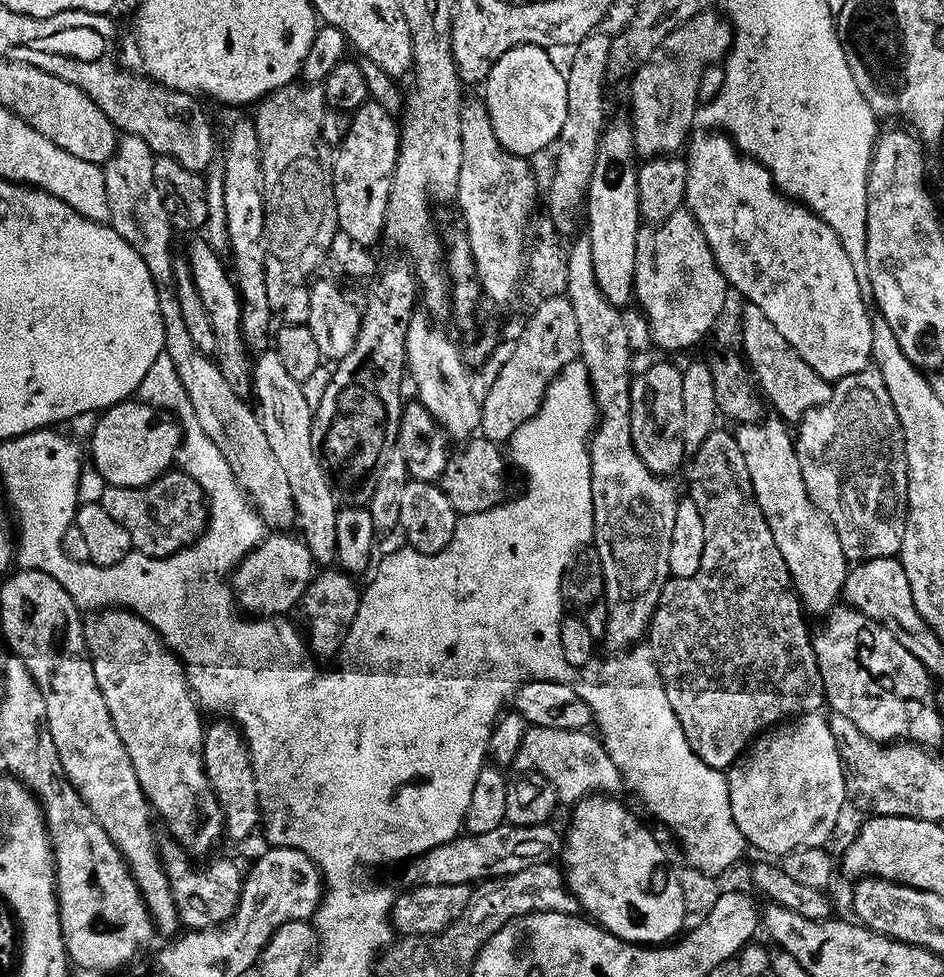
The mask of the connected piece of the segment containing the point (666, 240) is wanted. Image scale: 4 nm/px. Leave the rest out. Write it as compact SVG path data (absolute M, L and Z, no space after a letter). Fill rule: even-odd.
M681 210L674 214L673 218L664 224L655 226L641 227L638 234L638 250L636 251L636 290L635 299L640 300L640 304L644 307L644 312L648 315L648 328L652 331L652 340L664 352L684 352L687 348L692 348L695 344L700 344L712 332L712 327L720 320L720 315L724 312L724 307L728 304L728 292L730 293L730 285L723 274L720 272L719 266L716 264L714 254L710 250L710 242L706 242L706 234L702 234L702 226L698 226L698 222L692 217L692 213L687 210Z

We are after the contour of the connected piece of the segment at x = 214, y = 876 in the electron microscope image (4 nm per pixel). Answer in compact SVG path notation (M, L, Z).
M175 842L163 845L162 859L170 878L176 909L181 925L194 932L215 930L231 920L240 909L240 899L244 889L245 873L232 860L220 860L208 869L192 868L193 861L187 852Z

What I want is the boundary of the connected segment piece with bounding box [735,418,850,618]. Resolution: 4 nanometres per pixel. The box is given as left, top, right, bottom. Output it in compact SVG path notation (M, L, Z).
M768 418L763 421L759 430L740 430L735 433L735 437L740 452L745 455L756 500L761 506L762 514L765 515L766 523L774 534L774 542L778 542L778 550L782 550L782 558L792 576L792 587L809 617L824 618L841 603L844 583L850 571L850 561L842 550L836 525L817 508L806 490L806 482L802 478L802 466L796 457L794 436L793 433L788 433L788 428L789 425L785 421L779 418Z

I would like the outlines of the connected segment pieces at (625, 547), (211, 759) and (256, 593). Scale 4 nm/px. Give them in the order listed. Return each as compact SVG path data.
M584 238L576 244L568 253L569 256L569 286L566 299L574 306L576 317L578 318L578 332L580 334L580 355L586 370L592 379L592 389L596 395L596 407L598 409L598 427L594 437L590 442L590 451L592 453L592 493L594 494L594 522L596 523L596 539L594 541L594 551L600 556L602 570L604 571L604 589L608 599L608 631L604 633L602 640L606 642L611 650L616 654L624 654L635 648L649 635L652 627L652 619L658 610L658 602L664 593L664 587L668 585L671 577L670 570L670 552L671 542L674 541L675 515L678 514L680 500L676 496L676 488L671 483L671 479L656 476L647 466L638 458L638 454L632 445L632 381L634 371L632 372L632 340L628 337L628 324L623 320L621 309L616 308L605 298L602 290L598 286L598 278L594 274L594 250L592 249L591 239Z
M224 718L215 722L217 724L207 725L204 734L204 772L224 811L227 839L244 840L262 824L260 791L256 785L252 756L248 753L243 731L235 723Z
M274 534L245 557L231 577L230 584L234 589L235 603L245 613L256 618L280 618L288 614L284 612L299 605L317 575L318 565L303 539Z

